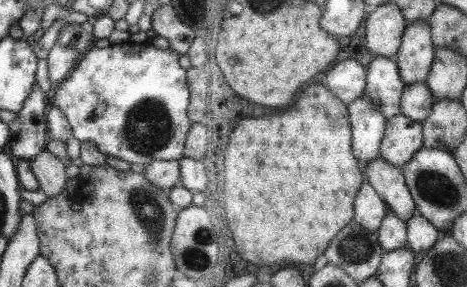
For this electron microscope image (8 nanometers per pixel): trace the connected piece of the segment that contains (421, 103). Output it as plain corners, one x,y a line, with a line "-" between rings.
415,83
404,86
401,106
404,115
416,122
427,120
431,116
436,98
426,83

